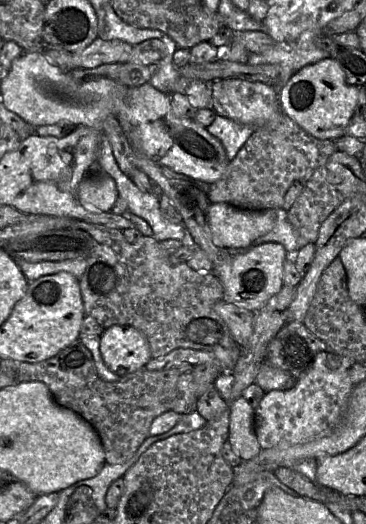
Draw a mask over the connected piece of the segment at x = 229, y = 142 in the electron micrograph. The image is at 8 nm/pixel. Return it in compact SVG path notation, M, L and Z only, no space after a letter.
M217 115L211 125L206 128L221 141L230 161L256 129L254 126L238 123L222 115Z

